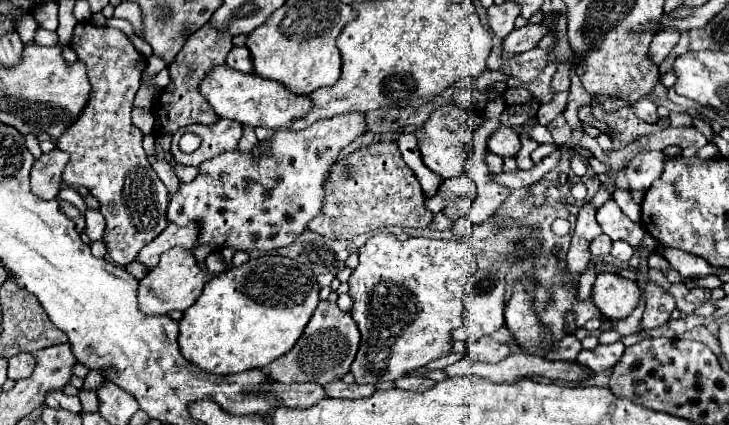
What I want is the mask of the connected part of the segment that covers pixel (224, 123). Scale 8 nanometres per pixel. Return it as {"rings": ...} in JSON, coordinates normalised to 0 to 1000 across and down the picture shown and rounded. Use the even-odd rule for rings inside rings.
{"rings":[[[299,280],[291,294],[272,294],[269,289],[269,294],[247,299],[236,318],[236,365],[250,388],[272,393],[274,384],[280,384],[280,379],[285,379],[285,374],[291,374],[307,355],[321,355],[329,322],[332,322],[332,294],[326,285],[316,285],[316,280]],[[255,308],[269,313],[277,327],[274,346],[261,365],[255,365],[244,351],[244,332]]]}

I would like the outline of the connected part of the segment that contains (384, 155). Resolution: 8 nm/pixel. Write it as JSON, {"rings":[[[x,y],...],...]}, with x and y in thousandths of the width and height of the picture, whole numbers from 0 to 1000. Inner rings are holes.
{"rings":[[[519,332],[464,374],[453,393],[444,435],[444,487],[422,525],[422,534],[450,562],[486,562],[497,548],[523,544],[524,534],[584,534],[593,525],[595,501],[584,492],[579,440],[554,384],[543,332]]]}

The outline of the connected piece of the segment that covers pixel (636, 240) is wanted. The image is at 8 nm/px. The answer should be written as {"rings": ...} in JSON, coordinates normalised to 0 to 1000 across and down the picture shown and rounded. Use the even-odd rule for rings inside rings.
{"rings":[[[837,468],[834,478],[829,478],[818,506],[820,515],[820,529],[826,534],[826,544],[840,562],[840,567],[848,567],[848,562],[856,562],[861,567],[870,586],[878,576],[881,558],[883,558],[883,534],[878,525],[870,525],[864,520],[853,492],[845,482],[842,468]]]}

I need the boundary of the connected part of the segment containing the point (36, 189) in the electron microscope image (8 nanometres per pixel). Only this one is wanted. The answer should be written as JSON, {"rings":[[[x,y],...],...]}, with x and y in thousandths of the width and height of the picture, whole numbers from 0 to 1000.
{"rings":[[[74,351],[71,360],[60,360],[41,402],[41,449],[63,473],[77,468],[91,384],[93,384],[93,360],[82,351]]]}

